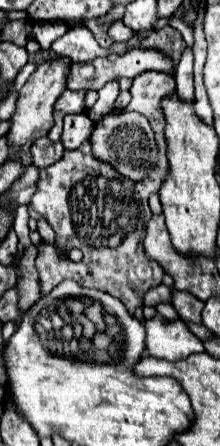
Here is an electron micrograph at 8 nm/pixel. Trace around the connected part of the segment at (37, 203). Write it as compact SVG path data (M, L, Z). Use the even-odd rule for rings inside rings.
M142 72L134 78L130 94L132 100L122 112L140 112L144 114L154 130L156 146L158 146L158 160L154 170L140 182L124 184L124 176L114 172L108 162L94 158L90 142L86 140L76 150L64 150L60 162L46 166L40 170L38 190L32 198L32 206L38 214L42 214L52 230L56 232L54 244L40 242L36 270L42 282L42 294L46 296L56 284L70 278L80 282L82 286L102 290L118 300L134 312L142 306L142 296L146 290L158 286L162 282L164 270L144 254L144 226L150 220L152 212L148 206L148 196L160 190L164 174L168 174L168 160L166 160L166 140L162 136L164 130L164 114L160 112L160 100L176 90L176 82L170 74L164 72ZM72 248L82 250L82 260L72 262L68 252Z

